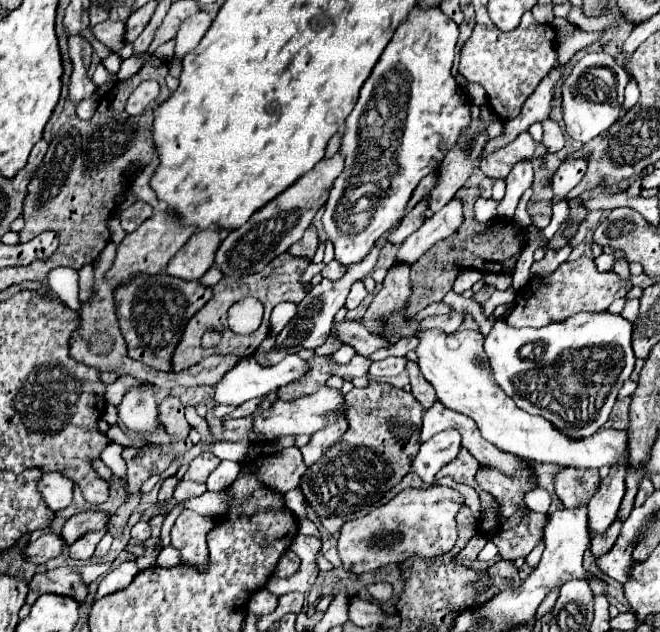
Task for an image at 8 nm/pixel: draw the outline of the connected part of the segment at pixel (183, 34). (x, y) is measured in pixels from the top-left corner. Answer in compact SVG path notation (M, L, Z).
M206 12L190 16L182 22L178 36L176 36L176 58L178 60L182 60L188 52L192 52L198 46L198 42L202 40L210 24L212 24L212 18Z

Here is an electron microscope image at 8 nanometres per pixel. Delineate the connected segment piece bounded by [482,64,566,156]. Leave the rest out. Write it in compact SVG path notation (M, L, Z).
M556 66L552 72L548 72L548 76L544 76L544 80L540 80L540 84L536 86L536 92L532 92L532 96L528 96L528 100L524 102L524 108L520 110L520 114L510 120L508 124L504 124L504 134L500 134L498 138L490 138L488 144L484 146L482 156L488 156L492 150L504 148L504 144L516 140L516 136L524 130L528 130L530 124L534 122L542 122L550 116L552 110L552 98L554 98L554 86L556 82L562 78L564 66Z

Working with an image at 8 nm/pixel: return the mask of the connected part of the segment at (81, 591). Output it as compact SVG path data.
M56 568L56 570L46 570L42 574L36 574L30 582L30 592L26 602L34 604L38 596L46 592L56 592L62 596L72 596L74 600L82 602L88 594L86 584L82 584L80 576L70 570L70 568Z

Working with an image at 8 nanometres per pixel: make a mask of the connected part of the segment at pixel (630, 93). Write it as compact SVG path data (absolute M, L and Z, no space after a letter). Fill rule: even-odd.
M634 78L628 82L628 86L625 88L624 96L625 99L622 108L624 113L626 113L636 104L636 102L638 102L640 98L640 88L638 88L638 84L636 84L636 80L634 80Z

